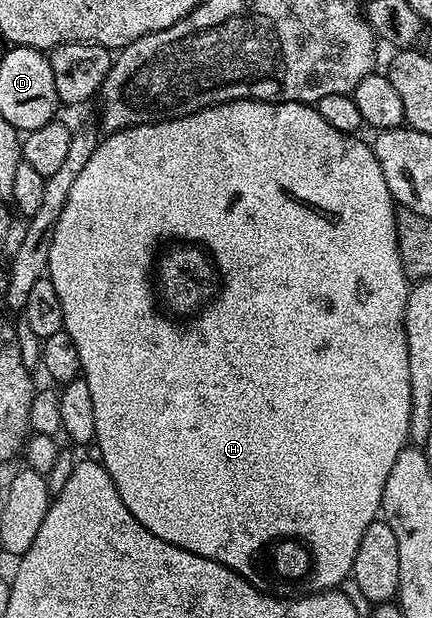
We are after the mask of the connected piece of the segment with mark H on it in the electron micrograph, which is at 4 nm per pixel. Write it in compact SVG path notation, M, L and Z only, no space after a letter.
M229 101L223 105L214 105L211 109L201 109L187 117L174 117L171 121L156 121L121 129L99 140L96 151L92 151L92 159L88 159L88 164L84 171L80 171L72 191L68 191L68 203L64 203L64 211L60 211L60 219L52 235L52 251L48 255L48 276L52 287L56 287L56 295L60 295L60 307L64 307L62 328L65 333L72 335L72 343L76 343L76 351L80 354L81 376L88 383L88 391L92 395L92 411L96 411L94 441L98 445L97 456L108 471L120 499L124 499L124 507L128 507L128 511L132 511L132 515L136 515L136 519L140 519L140 523L144 523L144 527L148 527L152 535L184 551L192 551L204 559L212 559L237 573L248 571L250 553L254 553L254 549L258 549L258 545L262 545L266 537L274 537L274 533L298 533L298 537L306 537L306 541L314 545L314 557L318 557L316 584L323 585L327 591L337 590L342 581L353 574L360 539L364 539L364 531L368 531L382 508L388 471L392 471L396 455L400 455L400 451L407 448L410 441L412 387L408 379L406 342L406 297L410 293L410 285L398 254L394 196L388 191L388 183L384 183L384 171L380 171L380 163L373 148L367 142L365 145L360 138L361 136L353 133L336 131L336 127L331 127L314 105L291 101Z

